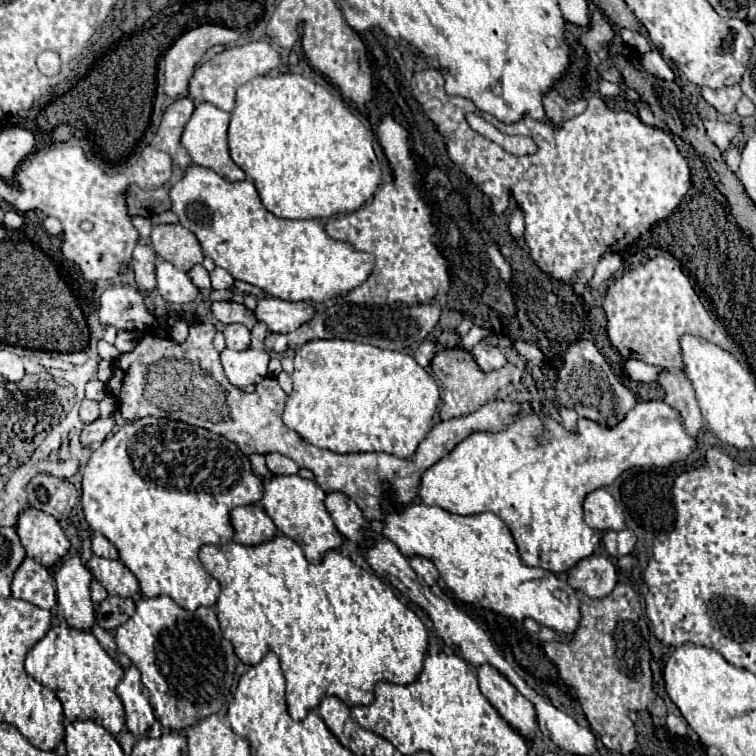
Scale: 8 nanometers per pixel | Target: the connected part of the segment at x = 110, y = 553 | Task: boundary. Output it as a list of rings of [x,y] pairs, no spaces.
[[[96,533],[94,539],[92,539],[92,551],[94,551],[94,555],[98,555],[98,557],[118,559],[118,549],[116,549],[104,535],[100,535],[100,533]]]

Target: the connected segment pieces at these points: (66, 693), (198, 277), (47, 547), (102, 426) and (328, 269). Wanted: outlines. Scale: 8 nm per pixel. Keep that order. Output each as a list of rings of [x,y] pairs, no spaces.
[[[54,625],[50,627],[50,631],[44,635],[44,639],[40,639],[26,655],[26,671],[28,675],[32,675],[36,681],[46,683],[56,697],[60,699],[62,707],[64,707],[64,723],[72,723],[72,721],[84,721],[90,719],[94,723],[100,723],[108,733],[116,735],[122,727],[124,727],[124,707],[122,701],[118,699],[118,695],[114,693],[116,685],[120,683],[124,669],[112,661],[106,651],[100,647],[100,643],[96,641],[96,637],[90,631],[80,631],[76,627],[70,625]]]
[[[196,265],[190,269],[190,277],[198,289],[210,289],[210,277],[208,271],[202,265]]]
[[[28,507],[20,513],[16,533],[22,541],[22,547],[26,549],[26,555],[44,567],[54,565],[70,549],[70,541],[64,535],[60,523],[52,515],[34,507]]]
[[[108,417],[108,419],[96,419],[94,423],[90,425],[84,425],[82,433],[80,433],[80,441],[84,445],[98,445],[102,443],[114,429],[116,425],[116,419],[114,417]]]
[[[190,165],[182,181],[178,181],[172,187],[170,199],[172,199],[172,211],[178,215],[180,225],[196,235],[196,239],[202,245],[204,255],[212,257],[212,261],[218,267],[226,269],[234,279],[256,285],[268,295],[284,299],[284,301],[324,303],[332,297],[344,295],[356,289],[358,285],[362,285],[372,273],[372,267],[376,263],[372,253],[356,251],[350,243],[332,239],[318,219],[290,221],[290,219],[280,219],[272,215],[262,205],[256,193],[256,187],[250,179],[228,183],[222,177],[218,177],[212,169]]]

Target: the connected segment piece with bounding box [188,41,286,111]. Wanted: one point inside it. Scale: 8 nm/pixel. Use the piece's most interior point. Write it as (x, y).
(216, 81)

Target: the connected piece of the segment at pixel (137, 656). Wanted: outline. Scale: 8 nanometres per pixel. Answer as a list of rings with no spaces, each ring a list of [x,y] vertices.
[[[166,595],[142,599],[136,605],[136,613],[116,629],[116,645],[118,651],[126,653],[130,661],[140,669],[142,683],[150,691],[150,705],[154,709],[154,715],[164,727],[186,729],[196,723],[196,717],[208,717],[212,713],[218,713],[230,695],[236,655],[232,643],[222,637],[212,607],[198,607],[196,611],[186,611]]]

